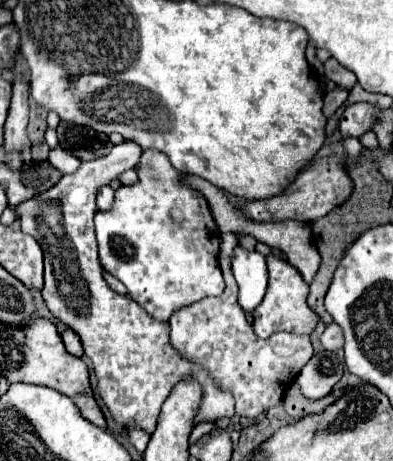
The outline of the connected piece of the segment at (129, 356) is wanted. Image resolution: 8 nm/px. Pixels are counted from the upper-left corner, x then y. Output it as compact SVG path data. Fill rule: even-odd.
M124 140L122 144L116 144L108 156L84 162L78 172L62 176L62 180L50 190L20 202L16 206L16 214L22 232L34 236L44 252L44 302L58 320L68 328L74 328L82 338L84 354L92 360L98 376L98 392L112 418L124 428L138 424L152 434L160 406L168 398L172 386L190 374L204 386L204 400L198 410L196 424L204 420L216 422L222 416L232 418L234 396L230 390L220 388L206 368L186 360L178 350L174 350L170 344L168 322L152 318L138 302L114 292L102 276L92 222L98 210L96 190L110 180L116 180L120 172L136 168L142 152L144 150L136 142Z

